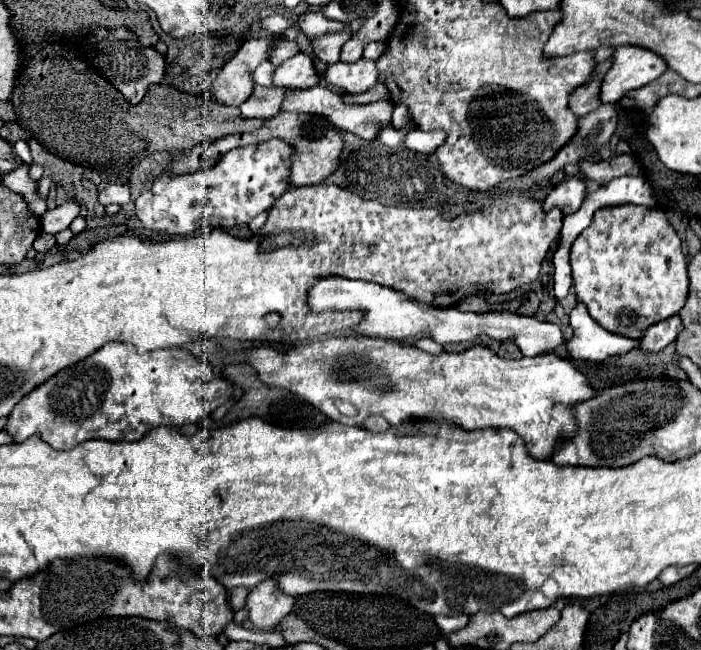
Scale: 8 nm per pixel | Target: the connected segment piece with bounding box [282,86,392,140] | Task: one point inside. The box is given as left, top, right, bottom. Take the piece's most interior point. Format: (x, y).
(365, 120)

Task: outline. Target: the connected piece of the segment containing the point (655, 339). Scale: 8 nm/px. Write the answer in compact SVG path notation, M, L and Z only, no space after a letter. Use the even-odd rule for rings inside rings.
M672 316L670 320L664 320L660 324L654 324L646 330L646 336L642 336L642 348L644 350L662 350L670 342L676 340L676 334L682 332L682 320L680 316Z

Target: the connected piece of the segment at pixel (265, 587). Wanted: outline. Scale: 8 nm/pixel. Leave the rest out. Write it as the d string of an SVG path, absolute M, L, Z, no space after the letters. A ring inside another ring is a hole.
M264 580L260 582L248 596L246 600L248 612L250 612L250 620L254 622L254 626L258 628L274 628L280 624L280 620L290 614L296 606L296 598L284 594L278 588L278 582L272 580Z

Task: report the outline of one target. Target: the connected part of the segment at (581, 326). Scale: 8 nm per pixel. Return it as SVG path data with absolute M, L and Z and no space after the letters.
M578 304L576 310L578 310L578 324L574 324L572 338L566 340L570 358L604 362L610 356L622 356L640 346L640 340L610 334L608 330L604 330L596 320L592 320L584 304Z

